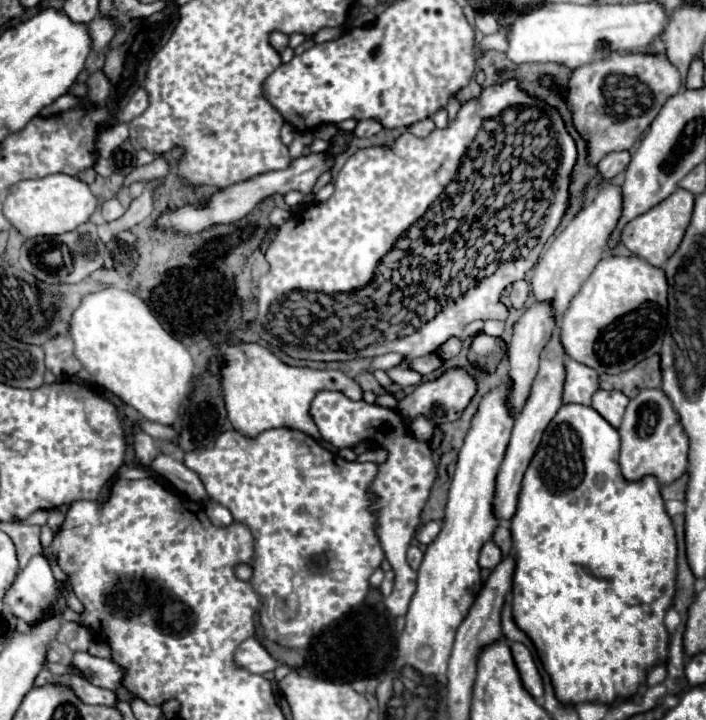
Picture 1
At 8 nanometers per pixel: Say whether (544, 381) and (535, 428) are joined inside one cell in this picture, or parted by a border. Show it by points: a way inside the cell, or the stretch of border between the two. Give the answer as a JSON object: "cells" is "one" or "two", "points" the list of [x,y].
{"cells":"one","points":[[532,417]]}

